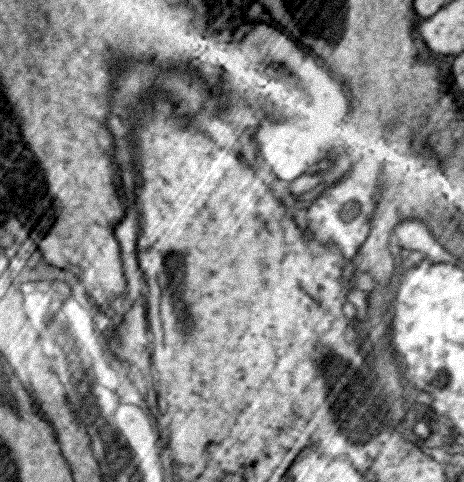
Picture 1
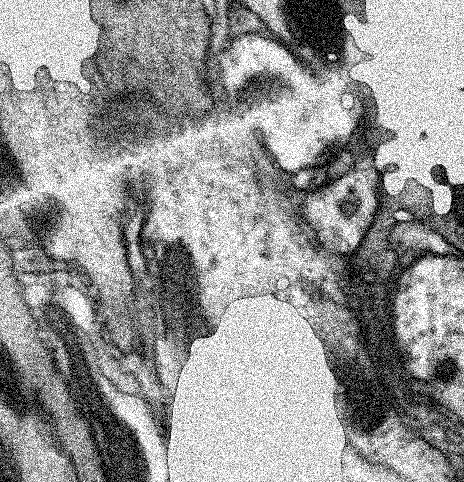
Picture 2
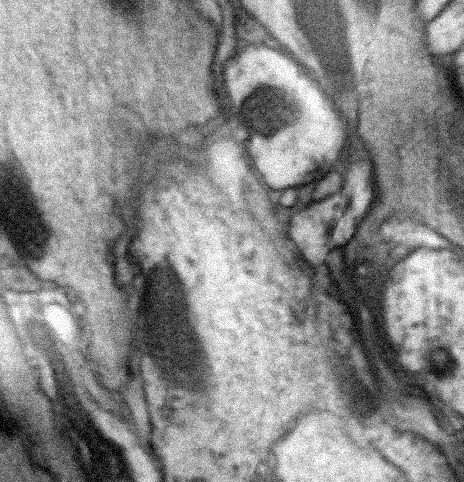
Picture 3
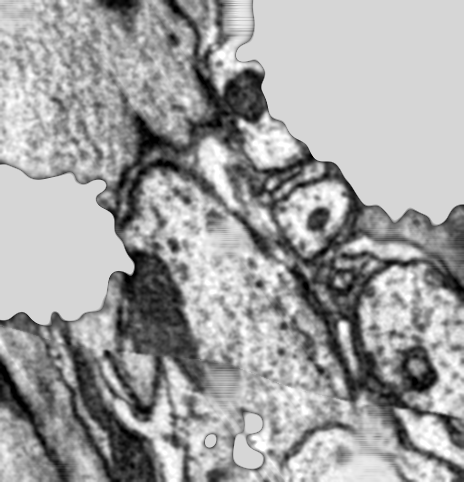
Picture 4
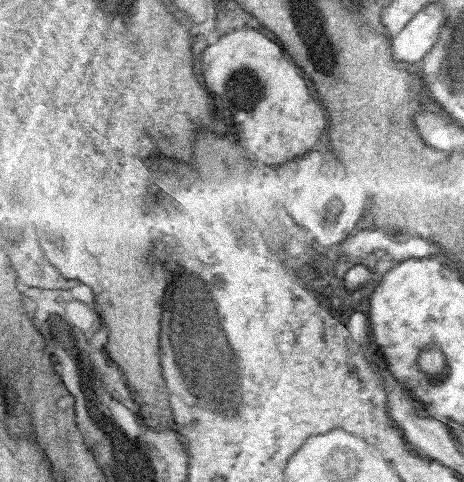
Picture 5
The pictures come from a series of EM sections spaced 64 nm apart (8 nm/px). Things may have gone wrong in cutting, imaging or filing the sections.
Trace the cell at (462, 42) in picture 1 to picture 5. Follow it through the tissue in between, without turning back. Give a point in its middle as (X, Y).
(419, 36)

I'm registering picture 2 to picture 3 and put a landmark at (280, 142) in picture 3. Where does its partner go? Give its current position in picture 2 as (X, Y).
(293, 121)

